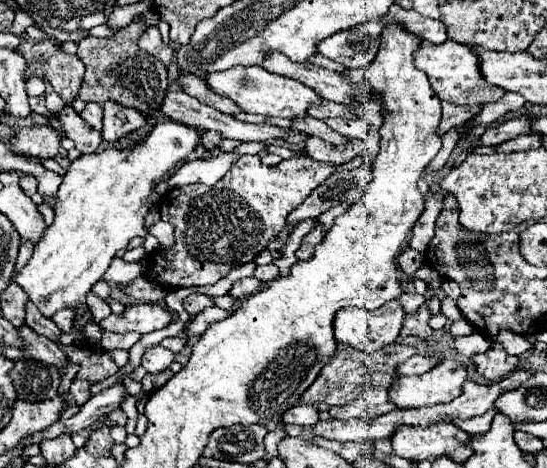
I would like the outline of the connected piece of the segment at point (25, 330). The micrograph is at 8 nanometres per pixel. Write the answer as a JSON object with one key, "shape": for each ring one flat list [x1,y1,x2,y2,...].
{"shape":[[29,326,19,328,19,334,21,334,21,338,25,340,25,350,23,350,25,356,35,358,35,360,41,360,41,362,45,362,45,364,49,364,49,366,59,368,61,378,63,378,63,382,65,382,65,386,59,388,59,394,65,396,65,394,69,392,69,386,71,386,75,374,77,374,77,364,69,362,67,354,65,354,55,342,51,342,51,340,45,338,45,336,39,336,39,334,33,332]]}

